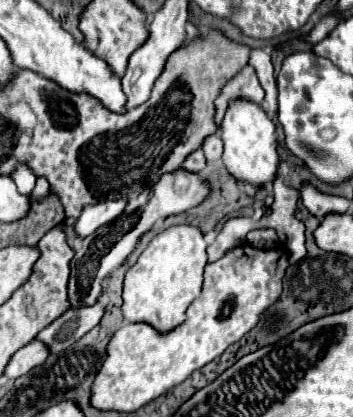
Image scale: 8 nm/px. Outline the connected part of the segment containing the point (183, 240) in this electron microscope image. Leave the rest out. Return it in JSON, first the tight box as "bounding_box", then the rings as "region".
{"bounding_box":[122,225,206,335],"region":[[[176,225],[156,235],[136,265],[126,271],[122,293],[122,315],[126,323],[148,323],[166,335],[186,321],[186,309],[202,291],[202,273],[206,267],[206,241],[192,225]]]}

